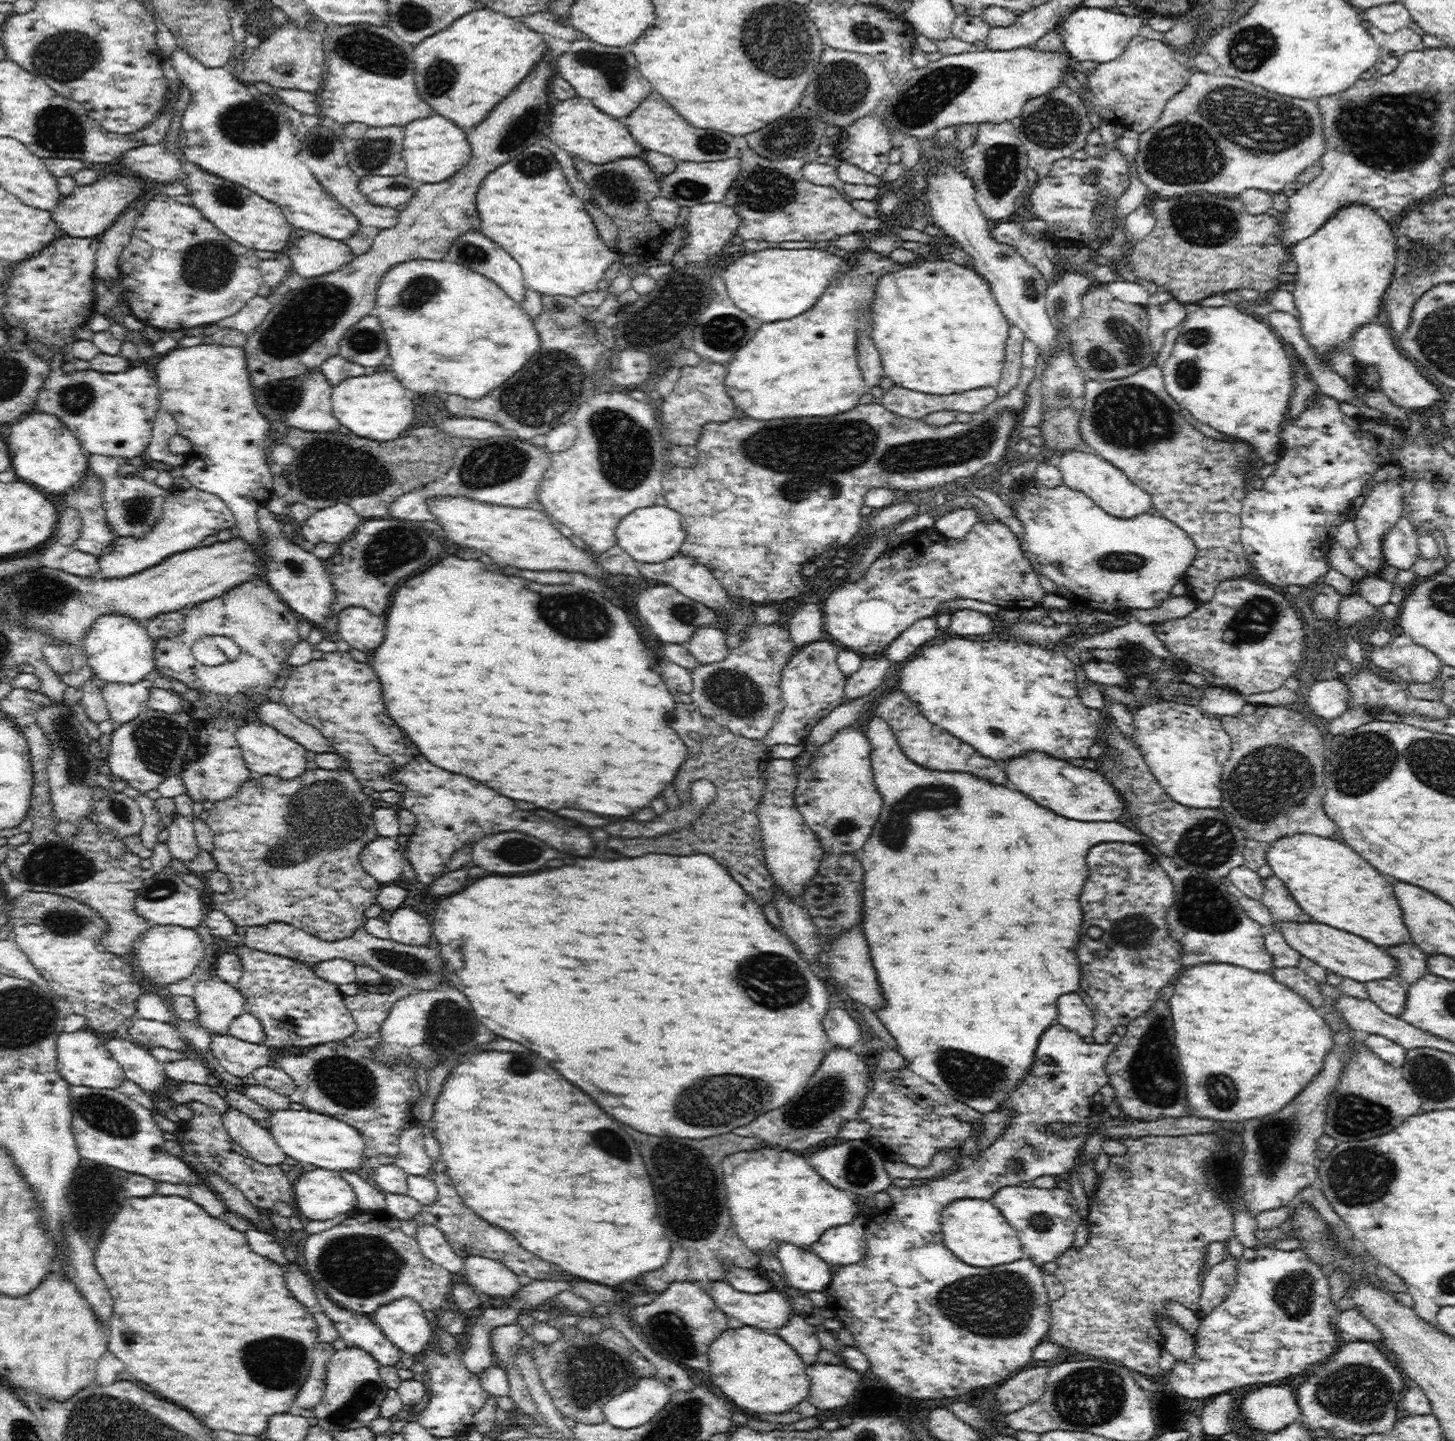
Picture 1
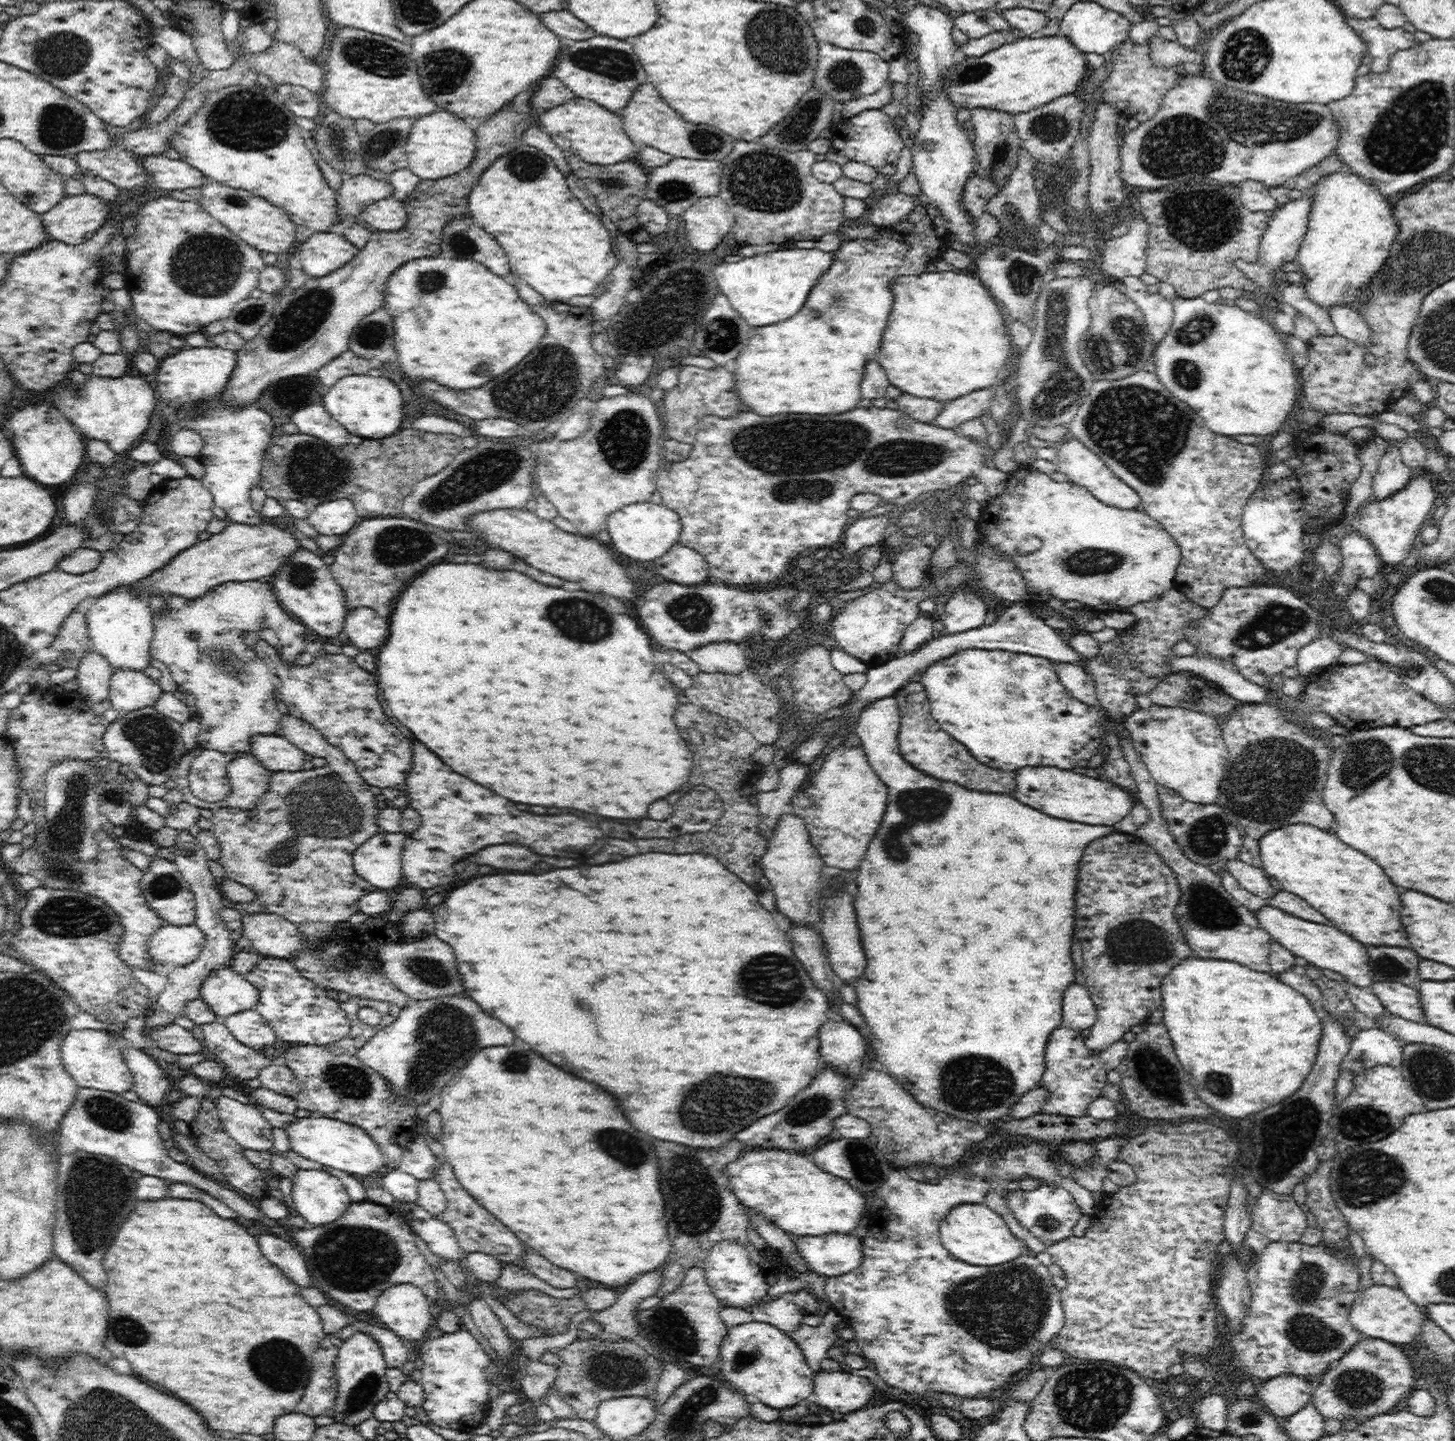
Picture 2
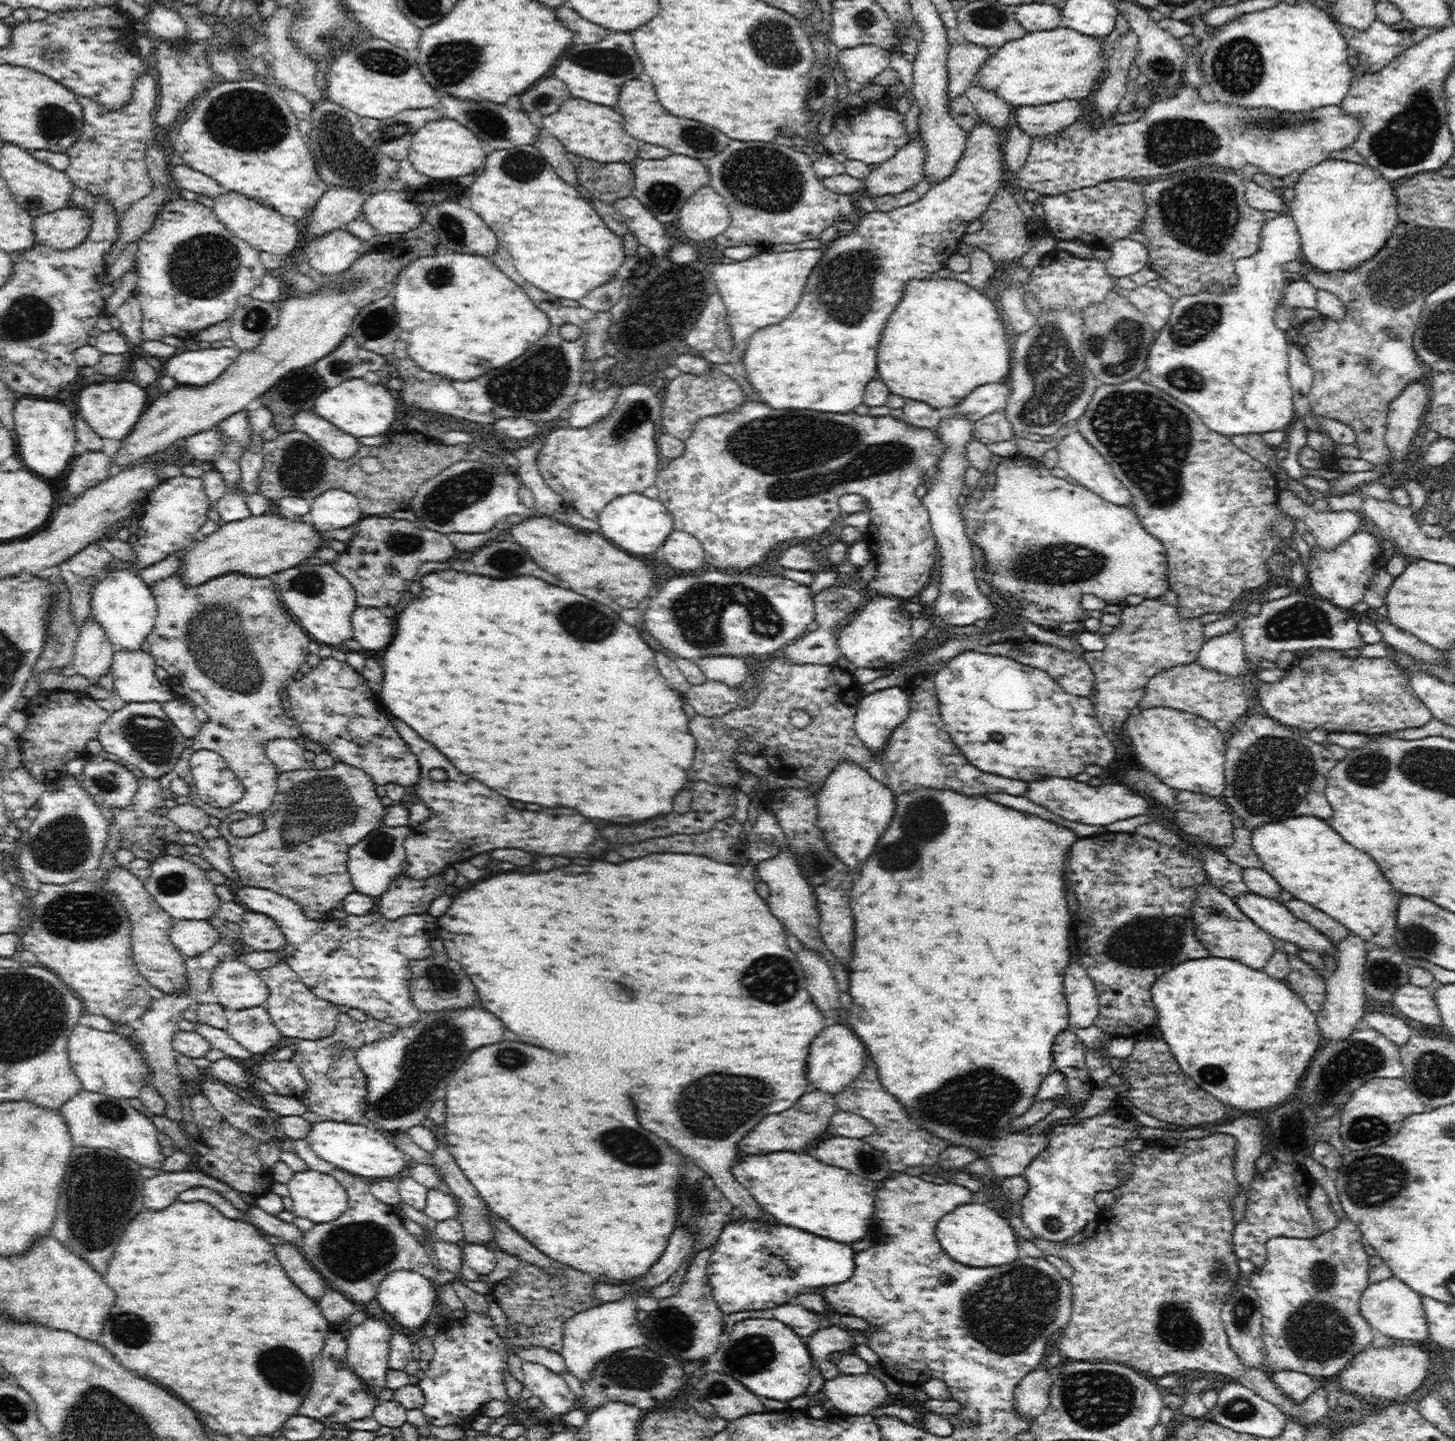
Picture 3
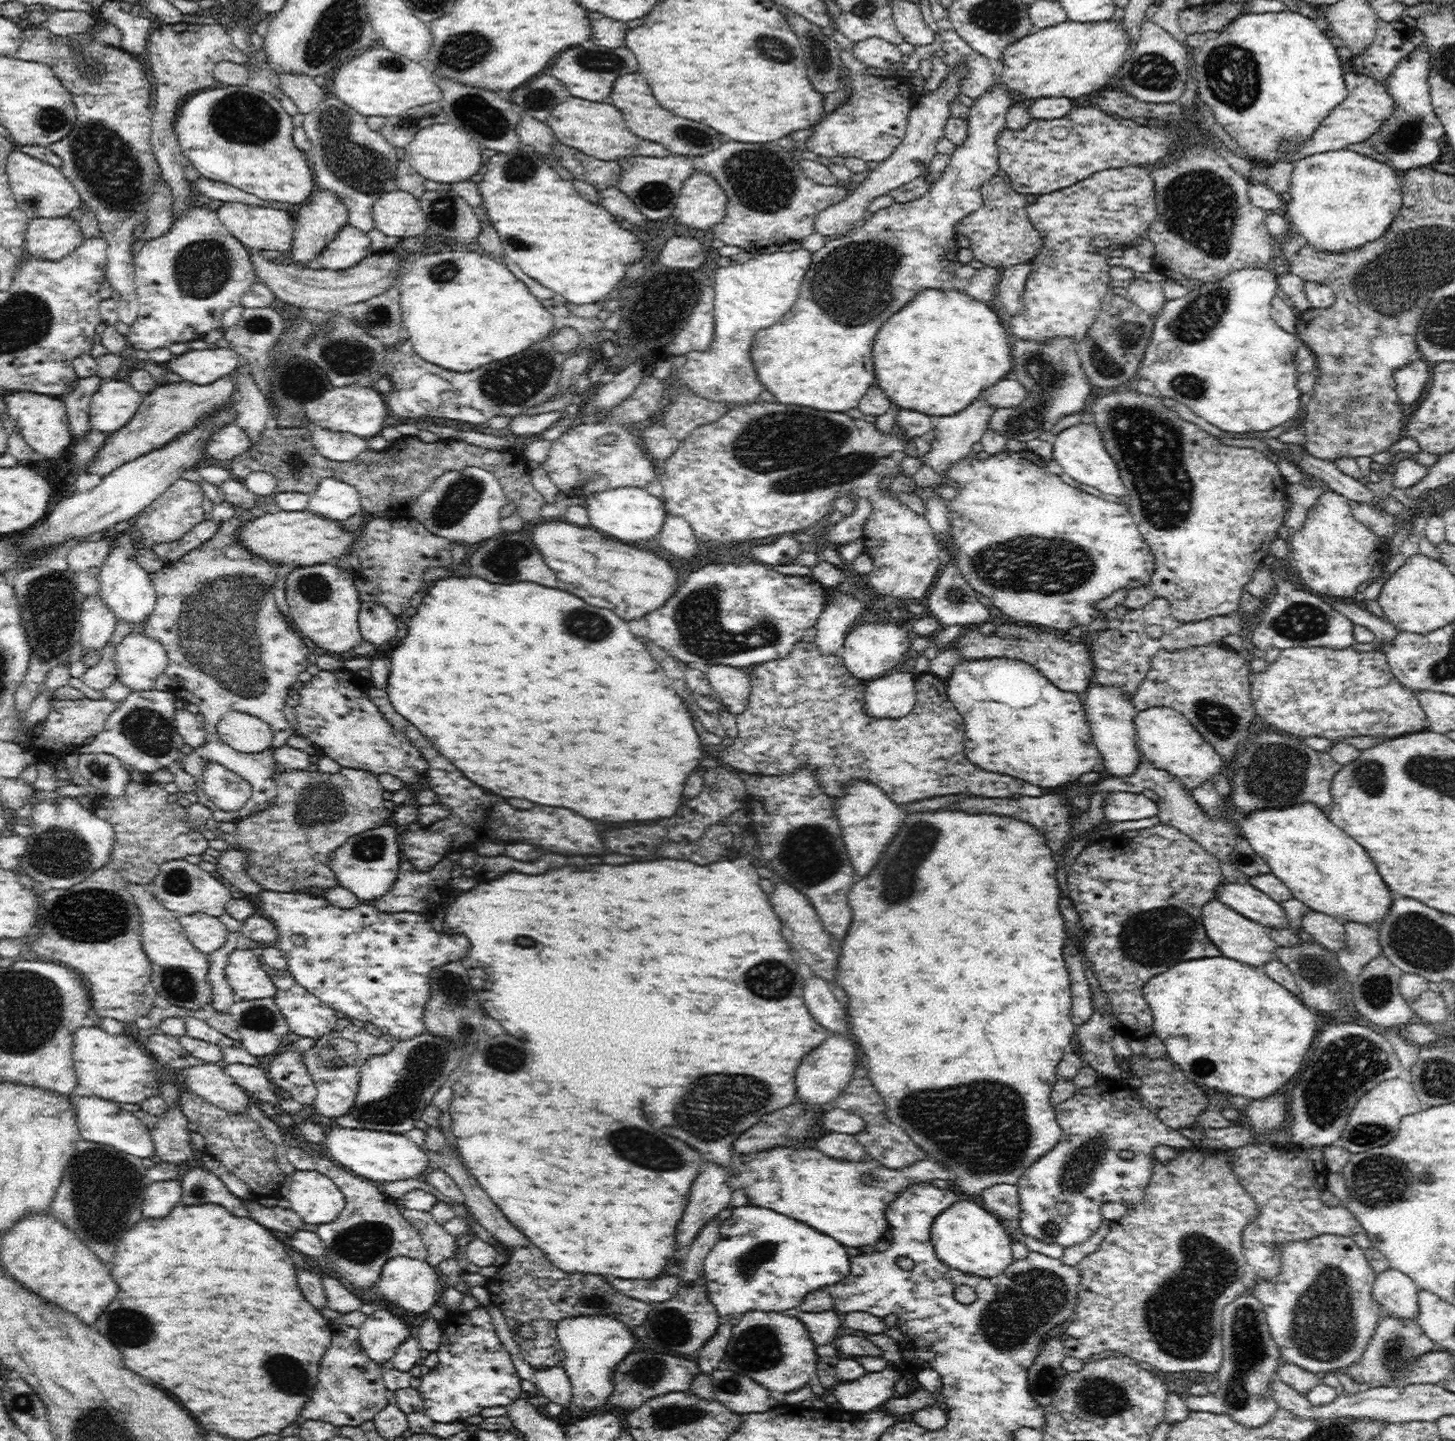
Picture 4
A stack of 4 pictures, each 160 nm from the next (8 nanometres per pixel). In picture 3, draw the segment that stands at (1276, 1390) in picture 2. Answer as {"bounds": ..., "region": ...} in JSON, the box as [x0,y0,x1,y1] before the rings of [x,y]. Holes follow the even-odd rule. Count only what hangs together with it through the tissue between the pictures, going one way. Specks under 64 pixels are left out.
{"bounds":[1271,1370,1319,1405],"region":[[[1278,1370],[1271,1373],[1271,1379],[1278,1388],[1282,1389],[1284,1396],[1291,1398],[1298,1405],[1319,1388],[1312,1379],[1312,1375],[1294,1370]]]}

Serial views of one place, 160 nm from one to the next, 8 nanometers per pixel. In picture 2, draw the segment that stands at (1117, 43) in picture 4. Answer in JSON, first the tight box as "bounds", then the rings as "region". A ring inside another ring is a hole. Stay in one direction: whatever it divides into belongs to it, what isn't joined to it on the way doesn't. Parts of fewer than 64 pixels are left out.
{"bounds":[941,34,1091,115],"region":[[[1061,34],[1022,37],[982,56],[954,63],[943,74],[941,88],[957,109],[965,106],[970,110],[991,108],[1012,115],[1024,113],[1064,94],[1081,93],[1091,72],[1085,55]]]}

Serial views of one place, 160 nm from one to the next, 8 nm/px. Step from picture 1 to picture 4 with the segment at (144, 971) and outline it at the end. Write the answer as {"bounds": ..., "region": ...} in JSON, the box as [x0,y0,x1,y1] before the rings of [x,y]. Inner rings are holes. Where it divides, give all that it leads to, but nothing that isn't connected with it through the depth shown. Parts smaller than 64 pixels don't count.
{"bounds":[179,913,228,955],"region":[[[194,913],[180,915],[179,921],[190,942],[206,955],[218,950],[227,940],[228,928],[218,917]]]}

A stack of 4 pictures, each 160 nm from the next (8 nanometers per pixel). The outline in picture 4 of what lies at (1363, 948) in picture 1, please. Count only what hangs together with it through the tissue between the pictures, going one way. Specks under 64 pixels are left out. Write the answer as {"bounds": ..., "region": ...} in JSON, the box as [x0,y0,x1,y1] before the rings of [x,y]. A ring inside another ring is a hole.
{"bounds":[1215,882,1288,927],"region":[[[1249,882],[1222,883],[1215,892],[1215,898],[1237,913],[1264,926],[1288,927],[1288,919],[1284,916],[1282,905]]]}

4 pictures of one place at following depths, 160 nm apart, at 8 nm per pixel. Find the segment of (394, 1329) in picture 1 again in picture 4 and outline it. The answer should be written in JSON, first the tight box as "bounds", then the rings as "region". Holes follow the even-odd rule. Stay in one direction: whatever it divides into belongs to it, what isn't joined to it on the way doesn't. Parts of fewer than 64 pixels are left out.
{"bounds":[377,1256,440,1314],"region":[[[398,1256],[386,1262],[386,1265],[382,1268],[377,1288],[382,1294],[384,1302],[390,1306],[400,1306],[404,1310],[422,1314],[428,1312],[434,1304],[440,1302],[440,1292],[436,1290],[439,1275],[437,1271],[437,1268],[432,1267],[426,1261]]]}

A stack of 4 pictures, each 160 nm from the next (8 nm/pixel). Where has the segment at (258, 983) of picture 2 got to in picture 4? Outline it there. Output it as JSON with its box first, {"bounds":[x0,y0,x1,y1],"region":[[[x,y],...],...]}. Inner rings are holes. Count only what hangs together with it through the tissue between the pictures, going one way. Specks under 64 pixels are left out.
{"bounds":[269,970,339,1040],"region":[[[288,970],[269,977],[276,987],[274,1001],[291,1032],[317,1040],[334,1030],[339,1020],[336,1011],[298,984]]]}

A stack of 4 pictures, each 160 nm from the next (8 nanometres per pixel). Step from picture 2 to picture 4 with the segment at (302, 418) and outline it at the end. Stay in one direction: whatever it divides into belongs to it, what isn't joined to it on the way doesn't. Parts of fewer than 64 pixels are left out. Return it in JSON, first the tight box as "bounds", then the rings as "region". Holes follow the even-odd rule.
{"bounds":[308,424,369,461],"region":[[[310,424],[308,429],[317,451],[330,460],[353,461],[369,448],[367,438],[352,433],[332,431],[314,424]]]}

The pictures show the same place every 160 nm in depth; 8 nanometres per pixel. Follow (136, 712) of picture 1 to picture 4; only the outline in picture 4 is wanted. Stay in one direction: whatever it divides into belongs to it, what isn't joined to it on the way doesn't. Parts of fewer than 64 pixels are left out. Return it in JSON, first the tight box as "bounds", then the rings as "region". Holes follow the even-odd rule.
{"bounds":[115,633,168,691],"region":[[[129,633],[115,646],[115,667],[117,680],[129,686],[132,691],[152,690],[157,676],[166,672],[168,655],[157,640]]]}

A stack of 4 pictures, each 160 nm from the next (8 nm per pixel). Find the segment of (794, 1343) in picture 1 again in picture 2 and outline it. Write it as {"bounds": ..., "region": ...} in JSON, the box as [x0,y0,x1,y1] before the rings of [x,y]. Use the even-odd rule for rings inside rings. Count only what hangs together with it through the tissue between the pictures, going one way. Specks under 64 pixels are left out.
{"bounds":[790,1312,842,1373],"region":[[[831,1312],[824,1316],[820,1326],[807,1326],[802,1323],[796,1332],[790,1334],[792,1340],[804,1353],[814,1373],[821,1369],[821,1362],[827,1357],[828,1350],[840,1338],[836,1325],[842,1320],[840,1315]]]}

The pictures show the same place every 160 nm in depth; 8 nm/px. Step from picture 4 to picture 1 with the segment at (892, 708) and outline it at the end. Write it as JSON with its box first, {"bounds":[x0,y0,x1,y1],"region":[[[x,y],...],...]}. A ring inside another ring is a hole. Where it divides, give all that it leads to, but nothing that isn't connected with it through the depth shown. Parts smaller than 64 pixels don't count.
{"bounds":[859,717,1144,1115],"region":[[[882,717],[872,718],[868,722],[865,736],[872,746],[870,758],[874,781],[884,800],[882,812],[879,814],[880,820],[876,822],[872,836],[868,837],[862,852],[859,853],[860,862],[864,866],[862,928],[872,950],[872,962],[878,974],[878,982],[888,1000],[886,1008],[878,1010],[876,1016],[882,1020],[882,1024],[898,1042],[896,1045],[899,1046],[900,1054],[910,1064],[906,1066],[908,1069],[935,1084],[947,1097],[953,1097],[985,1115],[998,1109],[1001,1102],[1015,1091],[1015,1086],[1029,1075],[1042,1032],[1057,1020],[1058,1013],[1054,1010],[1057,1008],[1056,1000],[1062,994],[1076,992],[1080,986],[1080,962],[1078,962],[1076,946],[1078,946],[1078,930],[1082,924],[1082,910],[1078,904],[1078,896],[1088,878],[1088,866],[1086,866],[1088,850],[1101,842],[1139,844],[1144,835],[1139,829],[1130,828],[1119,820],[1072,822],[1070,818],[1058,816],[1044,806],[1040,808],[1030,798],[1022,796],[1018,790],[996,786],[984,778],[976,778],[974,774],[928,770],[912,762],[903,754],[896,739],[895,730],[891,728],[889,722],[882,720]]]}

